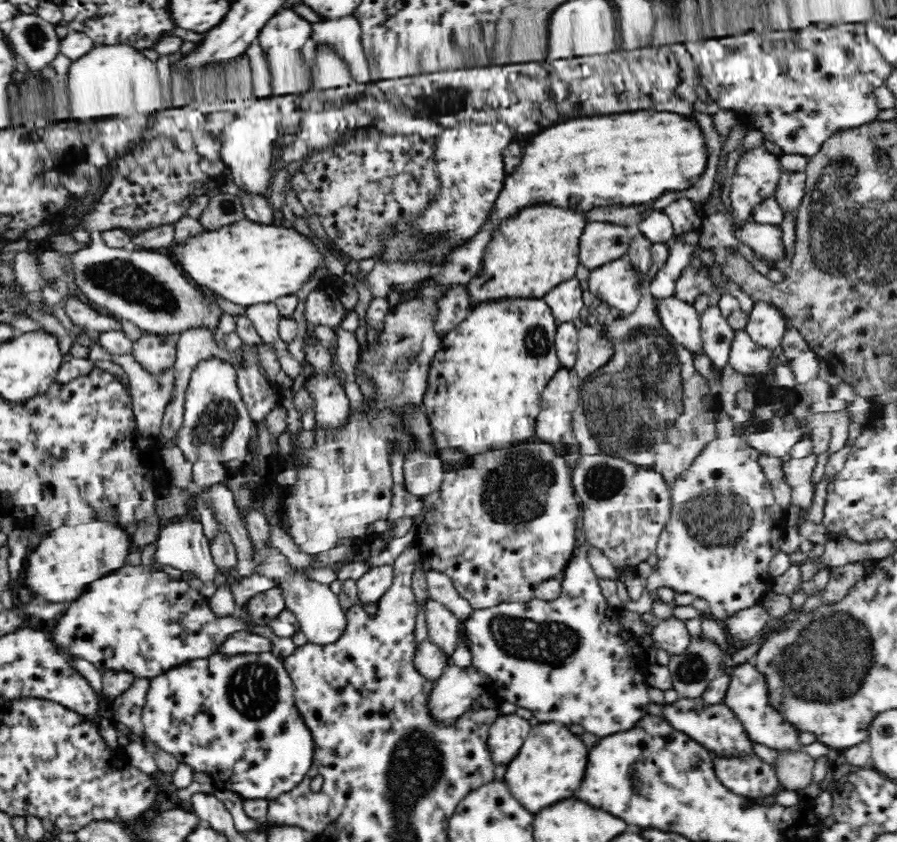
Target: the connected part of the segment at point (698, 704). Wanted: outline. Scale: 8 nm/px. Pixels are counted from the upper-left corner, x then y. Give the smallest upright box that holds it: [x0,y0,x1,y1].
[661,697,753,756]

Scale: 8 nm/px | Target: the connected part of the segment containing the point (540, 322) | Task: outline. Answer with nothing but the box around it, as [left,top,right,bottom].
[422,298,562,457]

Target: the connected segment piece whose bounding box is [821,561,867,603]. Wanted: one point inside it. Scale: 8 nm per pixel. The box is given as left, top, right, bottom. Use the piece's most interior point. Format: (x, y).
(842, 578)

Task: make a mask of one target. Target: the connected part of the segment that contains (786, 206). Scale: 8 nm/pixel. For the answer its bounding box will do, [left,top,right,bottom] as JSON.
[773,165,806,218]

